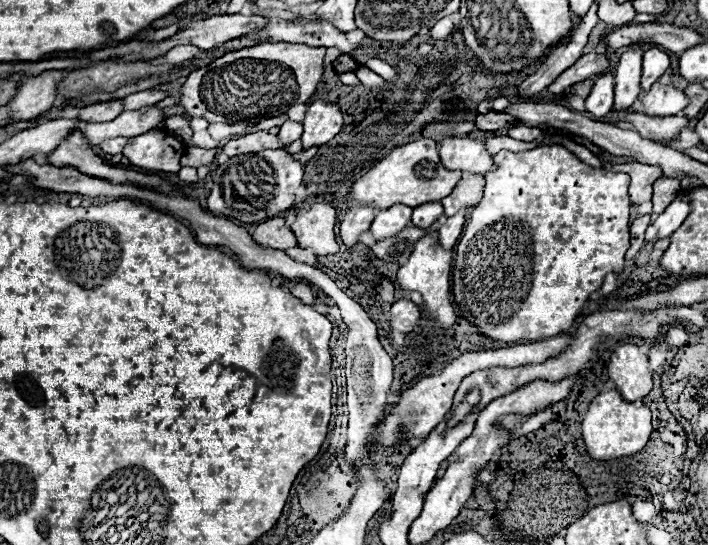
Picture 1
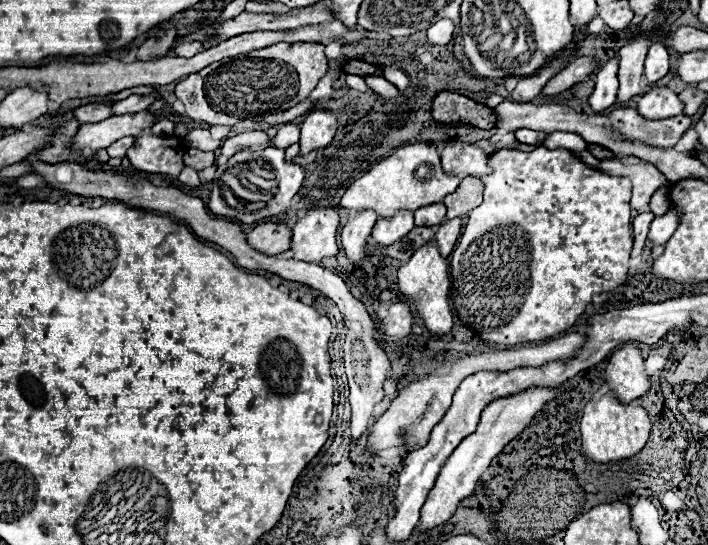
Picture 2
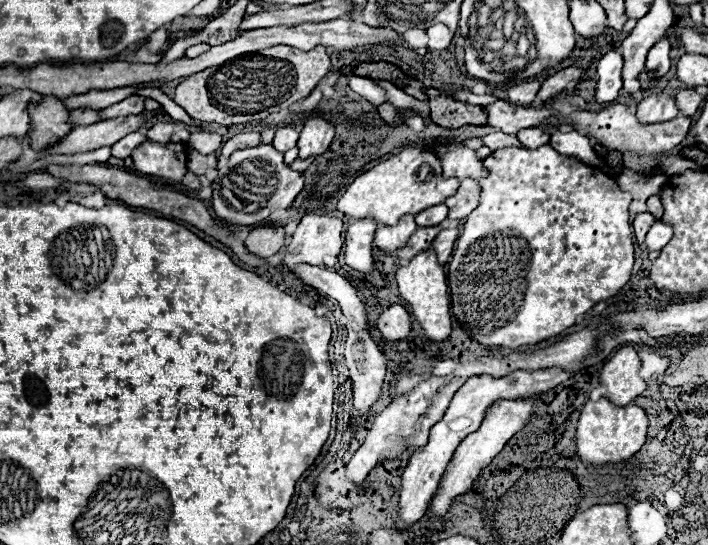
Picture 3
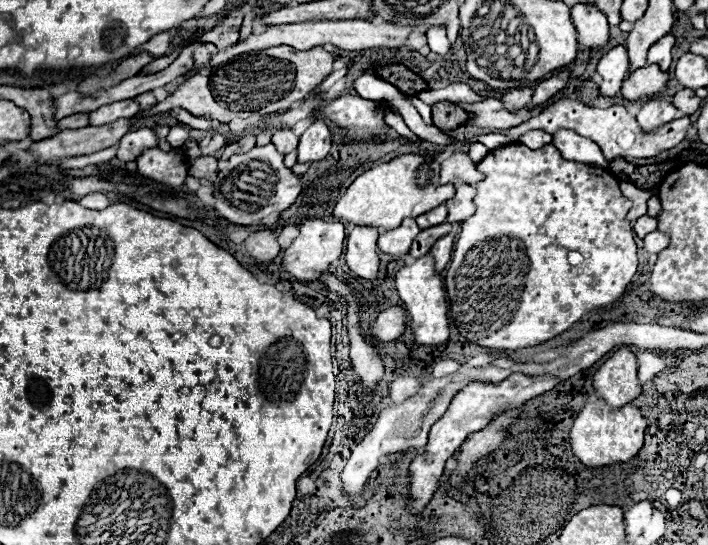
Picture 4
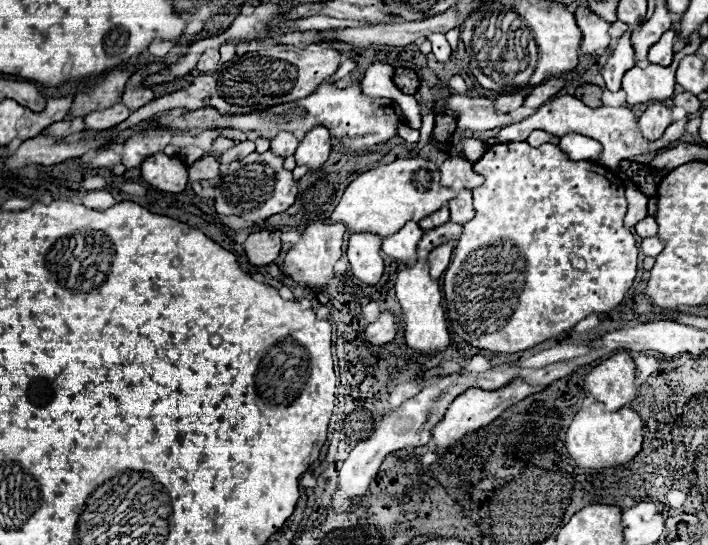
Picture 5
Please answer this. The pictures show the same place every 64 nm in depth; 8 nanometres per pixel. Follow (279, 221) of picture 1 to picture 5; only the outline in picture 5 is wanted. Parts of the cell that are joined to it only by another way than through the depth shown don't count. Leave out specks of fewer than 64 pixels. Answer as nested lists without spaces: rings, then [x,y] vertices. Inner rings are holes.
[[[260,230],[256,234],[250,234],[244,242],[244,250],[248,256],[248,262],[254,266],[266,266],[272,264],[280,254],[280,230]]]

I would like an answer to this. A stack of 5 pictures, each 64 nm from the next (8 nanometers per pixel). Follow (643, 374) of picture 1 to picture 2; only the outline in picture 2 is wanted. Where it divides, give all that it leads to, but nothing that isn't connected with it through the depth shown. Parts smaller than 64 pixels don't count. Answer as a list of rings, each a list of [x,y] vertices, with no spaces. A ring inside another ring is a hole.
[[[634,344],[614,350],[604,370],[604,380],[624,404],[644,396],[650,390],[650,376],[644,372],[644,358]]]

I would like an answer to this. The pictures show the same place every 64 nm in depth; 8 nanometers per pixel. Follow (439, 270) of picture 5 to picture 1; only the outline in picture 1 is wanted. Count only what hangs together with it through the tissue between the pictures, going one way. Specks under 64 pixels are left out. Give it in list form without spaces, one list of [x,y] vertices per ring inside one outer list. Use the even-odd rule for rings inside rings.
[[[460,210],[456,212],[454,216],[448,218],[448,222],[444,226],[438,228],[438,236],[440,236],[440,244],[444,248],[454,248],[454,244],[458,242],[460,234],[462,234],[462,228],[464,228],[464,222],[466,222],[466,212]]]

